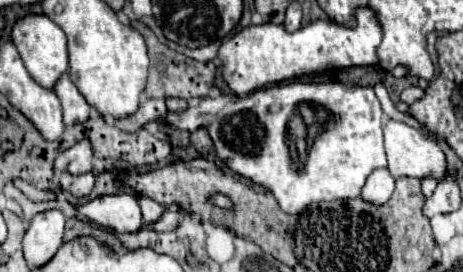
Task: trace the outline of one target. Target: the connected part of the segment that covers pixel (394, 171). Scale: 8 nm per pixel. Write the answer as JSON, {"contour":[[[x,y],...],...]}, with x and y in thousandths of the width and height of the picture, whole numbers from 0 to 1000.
{"contour":[[[840,438],[827,460],[827,496],[832,496],[832,555],[836,555],[836,585],[840,585],[840,629],[844,643],[857,651],[901,651],[914,658],[922,643],[940,651],[940,658],[957,658],[957,643],[965,636],[965,592],[957,555],[948,548],[948,533],[940,526],[940,511],[918,511],[901,474]]]}

